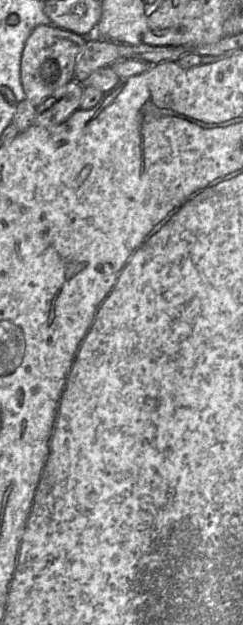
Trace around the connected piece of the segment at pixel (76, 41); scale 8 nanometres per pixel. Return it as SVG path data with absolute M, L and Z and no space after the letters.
M52 24L37 26L28 37L21 58L21 83L26 100L38 107L59 89L73 81L77 59L87 42L87 37Z

